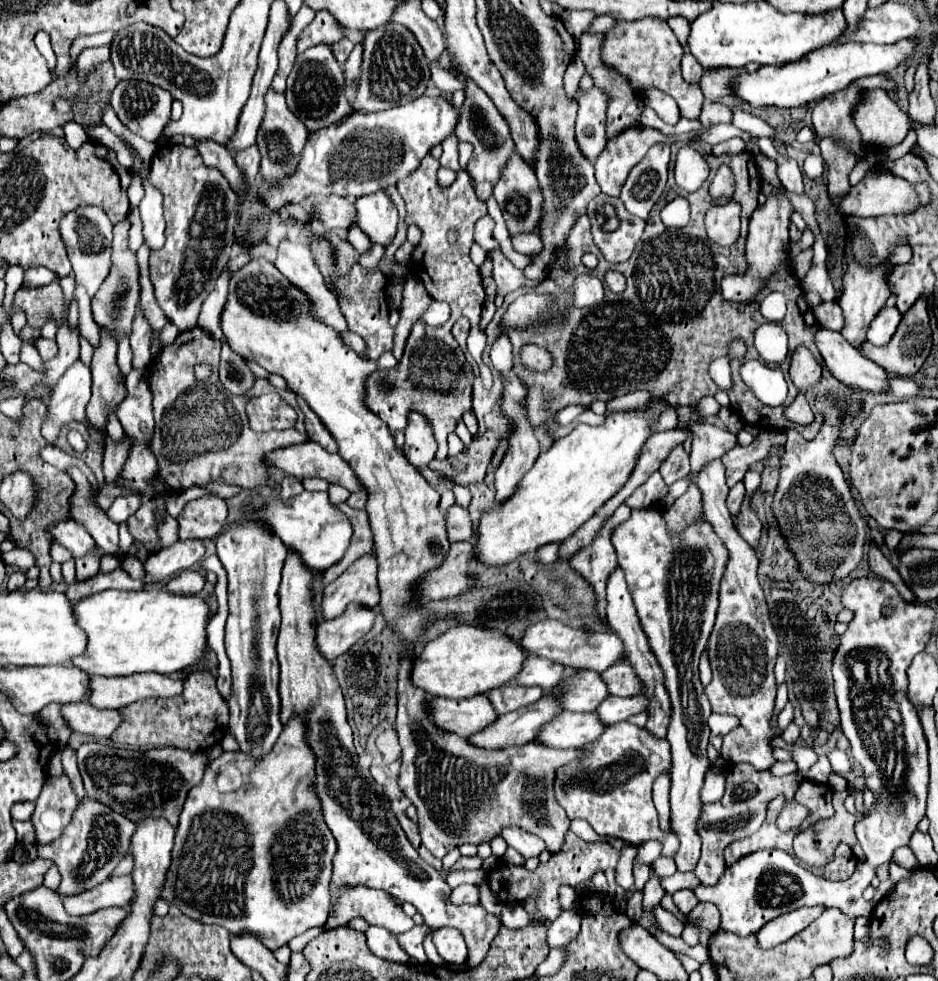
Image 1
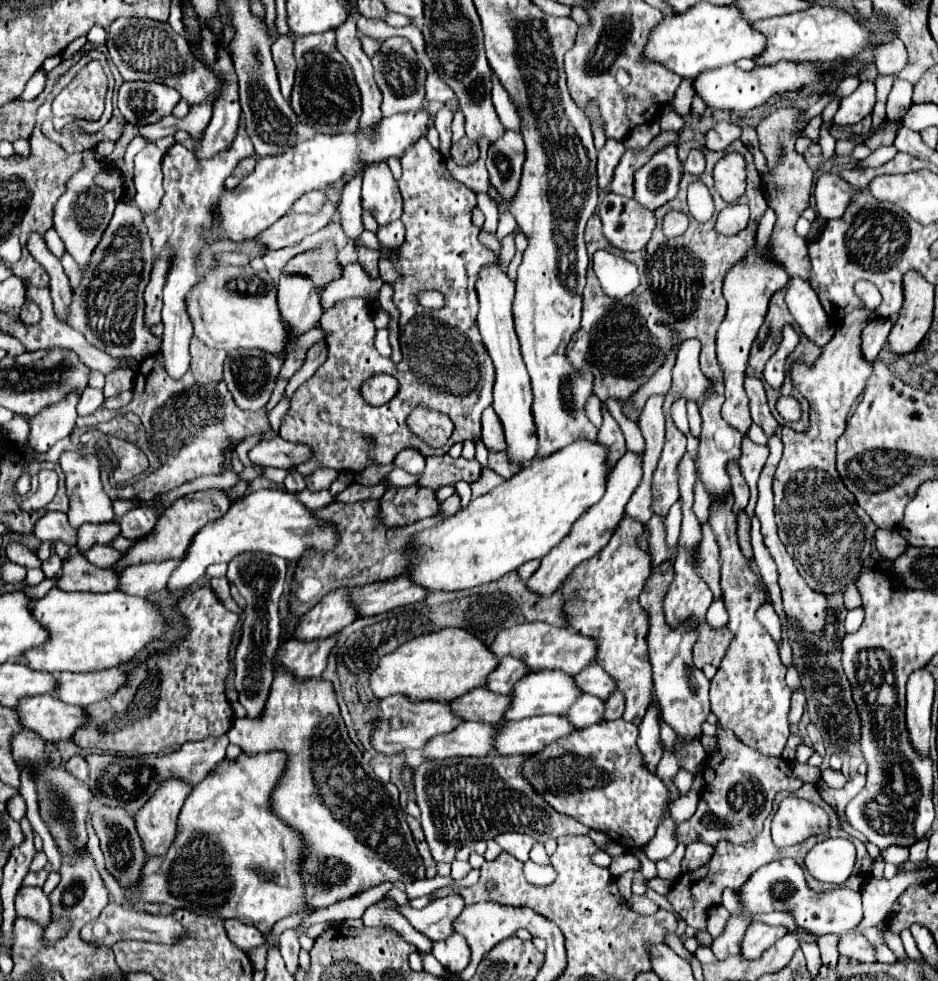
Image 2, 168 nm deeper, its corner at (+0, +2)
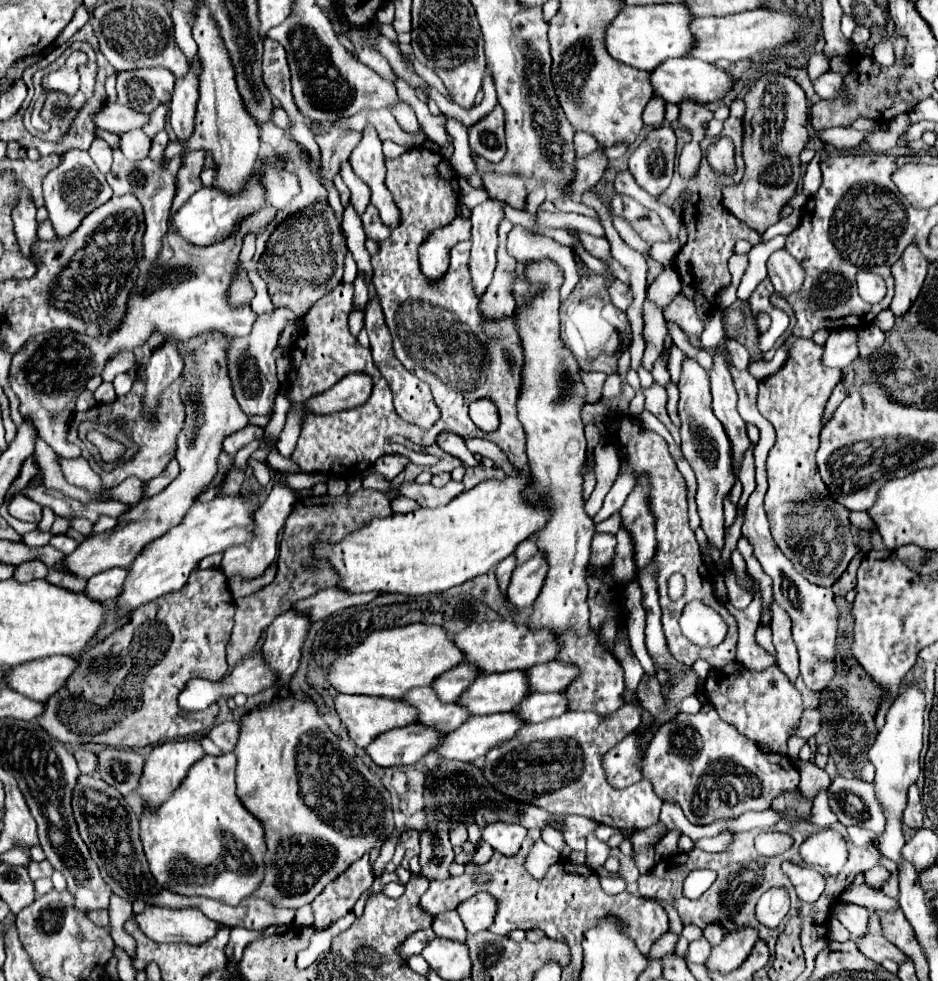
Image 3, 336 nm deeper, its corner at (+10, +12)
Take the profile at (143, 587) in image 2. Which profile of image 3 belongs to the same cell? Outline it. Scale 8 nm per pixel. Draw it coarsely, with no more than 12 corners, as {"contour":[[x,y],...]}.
{"contour":[[112,568],[88,580],[84,594],[106,602],[120,594],[126,570]]}

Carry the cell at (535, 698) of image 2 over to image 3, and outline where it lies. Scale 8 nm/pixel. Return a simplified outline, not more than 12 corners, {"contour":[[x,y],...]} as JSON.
{"contour":[[524,672],[478,676],[456,700],[470,716],[510,712]]}

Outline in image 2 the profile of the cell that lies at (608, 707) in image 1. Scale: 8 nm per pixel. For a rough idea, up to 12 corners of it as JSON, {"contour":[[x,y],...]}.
{"contour":[[584,694],[570,708],[576,728],[604,720],[604,700]]}

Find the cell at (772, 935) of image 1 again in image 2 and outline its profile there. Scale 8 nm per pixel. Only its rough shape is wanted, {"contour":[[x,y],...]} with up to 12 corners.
{"contour":[[752,922],[740,954],[760,958],[776,940],[788,934],[786,926]]}

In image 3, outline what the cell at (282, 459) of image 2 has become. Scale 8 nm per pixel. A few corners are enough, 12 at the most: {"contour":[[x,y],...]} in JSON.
{"contour":[[248,424],[222,442],[224,452],[236,454],[248,442],[262,438],[260,426]]}

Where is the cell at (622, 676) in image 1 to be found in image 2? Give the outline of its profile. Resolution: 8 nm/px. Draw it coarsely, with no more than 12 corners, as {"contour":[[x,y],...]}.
{"contour":[[598,664],[576,678],[582,692],[610,698],[618,682]]}

